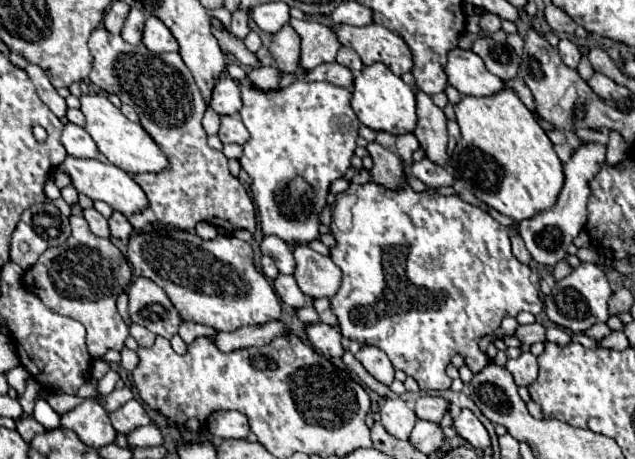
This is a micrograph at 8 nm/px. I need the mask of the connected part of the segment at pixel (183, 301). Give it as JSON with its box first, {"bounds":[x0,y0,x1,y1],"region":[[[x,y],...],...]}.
{"bounds":[126,227,280,333],"region":[[[172,227],[146,233],[134,231],[126,247],[126,259],[134,275],[148,277],[166,291],[182,321],[230,333],[244,325],[262,325],[280,317],[280,299],[268,279],[256,271],[252,247],[236,237],[218,235],[212,241],[204,241],[192,231]]]}

